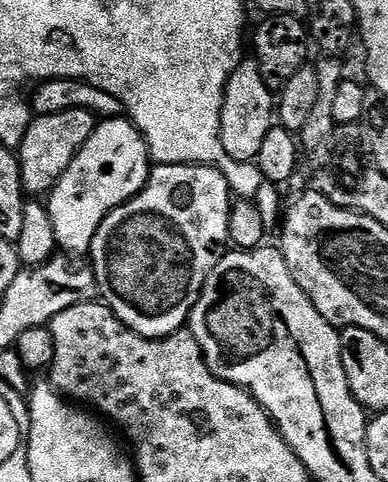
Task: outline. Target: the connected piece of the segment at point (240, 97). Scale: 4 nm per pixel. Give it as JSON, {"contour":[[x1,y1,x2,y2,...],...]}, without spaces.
{"contour":[[252,58,243,59,233,74,226,79,222,99,219,138,228,158,236,163,257,161,260,146,264,146,264,138,268,138,268,130,275,120,275,93,271,92,268,86,264,86,264,78,260,78,258,63]]}

